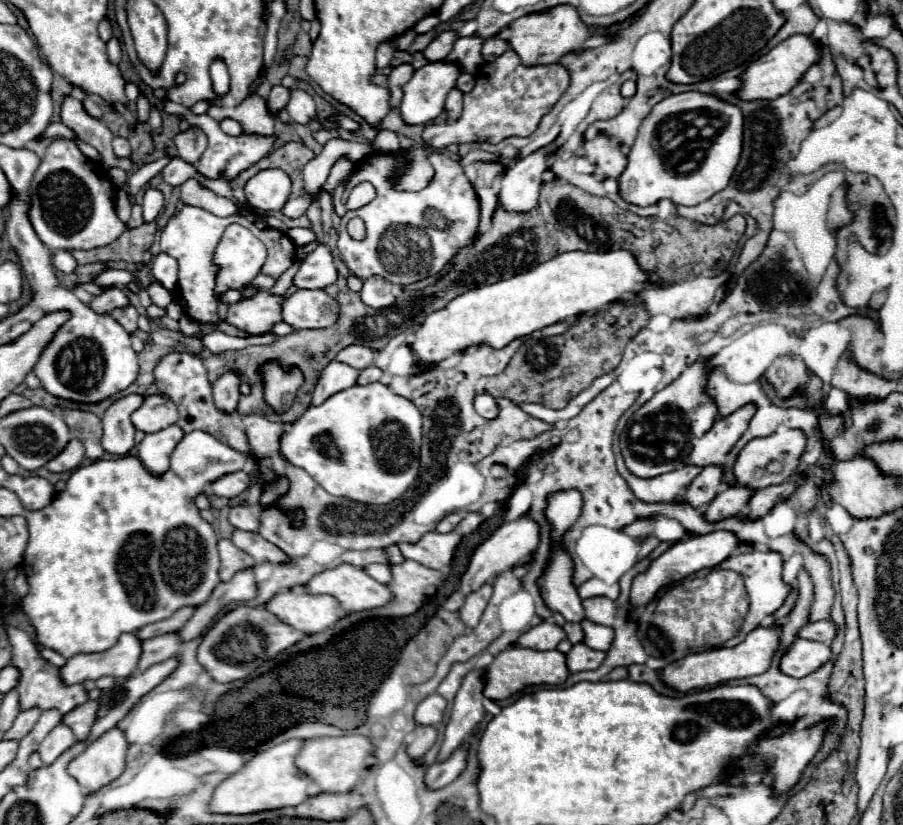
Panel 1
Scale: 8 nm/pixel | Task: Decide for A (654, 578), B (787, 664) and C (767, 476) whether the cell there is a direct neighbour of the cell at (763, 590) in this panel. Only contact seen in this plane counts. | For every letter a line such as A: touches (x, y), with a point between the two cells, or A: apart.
A: touches (727, 558)
B: apart
C: apart

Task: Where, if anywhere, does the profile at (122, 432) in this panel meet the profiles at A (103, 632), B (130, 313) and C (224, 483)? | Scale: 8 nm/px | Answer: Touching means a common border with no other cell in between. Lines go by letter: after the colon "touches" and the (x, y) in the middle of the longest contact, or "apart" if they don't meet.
A: touches (124, 454)
B: apart
C: apart

